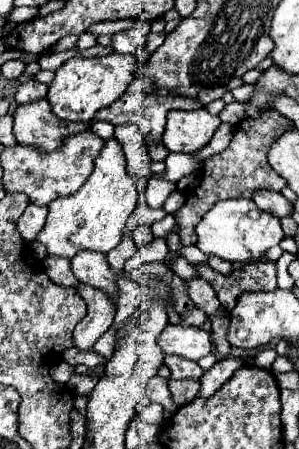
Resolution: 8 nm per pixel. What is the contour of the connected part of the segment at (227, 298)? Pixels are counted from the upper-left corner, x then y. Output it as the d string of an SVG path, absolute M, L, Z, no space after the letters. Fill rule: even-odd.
M252 261L234 269L228 277L214 271L206 263L194 265L198 275L206 279L216 291L224 311L232 311L238 297L246 291L272 291L276 289L276 263L274 261Z

